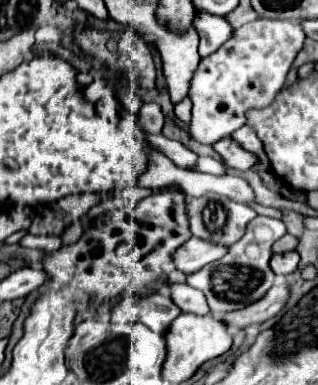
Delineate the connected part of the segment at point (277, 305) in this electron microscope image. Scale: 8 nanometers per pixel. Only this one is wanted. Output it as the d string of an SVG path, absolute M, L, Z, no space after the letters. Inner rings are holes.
M276 283L260 301L250 303L244 309L230 311L230 313L222 315L222 319L226 319L228 325L240 327L240 329L254 325L254 323L264 323L264 321L272 319L276 313L280 313L286 307L288 299L290 299L290 285Z

